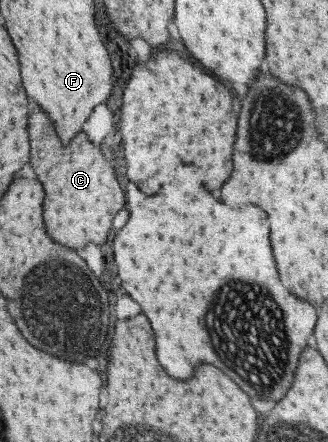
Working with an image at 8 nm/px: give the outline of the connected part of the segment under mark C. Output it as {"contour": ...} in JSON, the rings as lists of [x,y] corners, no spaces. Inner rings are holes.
{"contour":[[[40,107],[30,115],[30,155],[32,167],[44,185],[44,223],[54,241],[70,249],[82,249],[86,243],[106,243],[114,215],[124,207],[124,193],[116,181],[114,169],[106,161],[104,153],[88,141],[81,131],[64,147],[44,111]]]}

